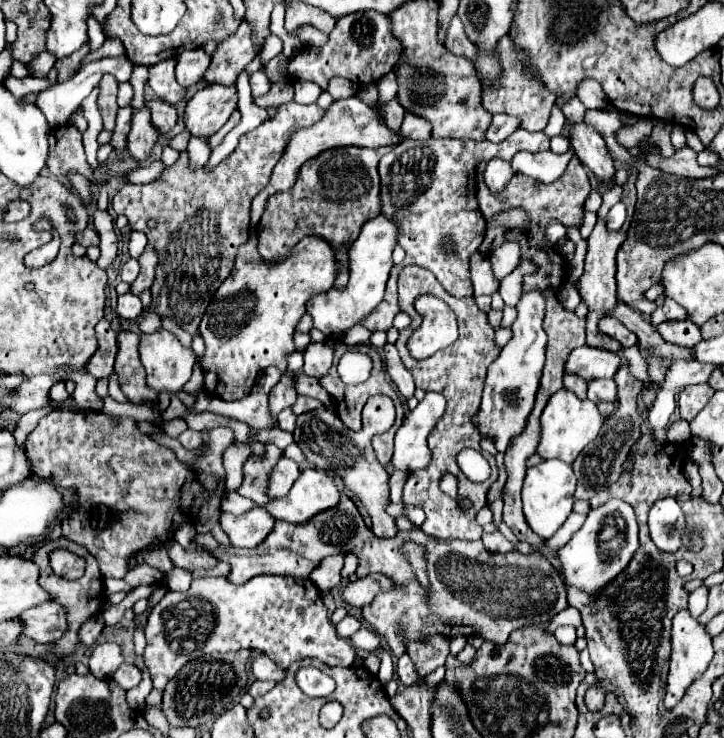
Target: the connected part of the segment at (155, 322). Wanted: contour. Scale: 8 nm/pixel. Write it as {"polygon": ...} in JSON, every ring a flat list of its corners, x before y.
{"polygon":[[154,312,145,313,139,324,139,329,144,333,153,333,159,328,161,328,160,317]]}

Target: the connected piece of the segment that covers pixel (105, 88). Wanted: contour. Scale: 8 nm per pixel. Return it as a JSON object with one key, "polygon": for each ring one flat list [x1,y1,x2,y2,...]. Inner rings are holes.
{"polygon":[[103,77,101,79,101,93,99,93,99,111,103,115,103,125,107,131,113,131,115,127,115,115,117,115,117,81,115,77]]}

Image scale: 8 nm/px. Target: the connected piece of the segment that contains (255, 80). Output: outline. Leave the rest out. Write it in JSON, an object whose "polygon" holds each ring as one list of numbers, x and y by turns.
{"polygon":[[255,71,251,75,251,89,253,89,253,97,261,97,269,91,271,87,271,81,267,79,267,75,263,71]]}

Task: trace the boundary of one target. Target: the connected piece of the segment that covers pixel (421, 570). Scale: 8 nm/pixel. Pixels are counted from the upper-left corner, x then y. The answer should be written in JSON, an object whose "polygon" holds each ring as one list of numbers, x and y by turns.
{"polygon":[[405,543,403,545,403,555,407,555,409,565,415,569,415,577,419,581,419,585,424,590,431,589,429,577,427,577,427,561,425,561,425,549,417,543]]}

